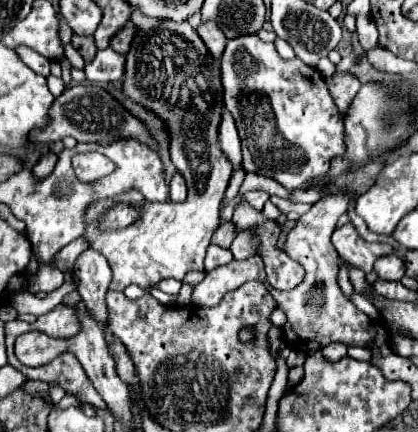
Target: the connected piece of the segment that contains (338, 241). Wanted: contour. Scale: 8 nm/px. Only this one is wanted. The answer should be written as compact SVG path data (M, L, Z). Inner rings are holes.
M344 224L344 226L336 228L332 234L332 244L344 262L348 262L350 266L360 268L364 272L370 272L374 262L380 256L386 256L392 252L392 246L388 246L388 244L378 244L378 242L370 244L370 242L362 240L352 224Z

